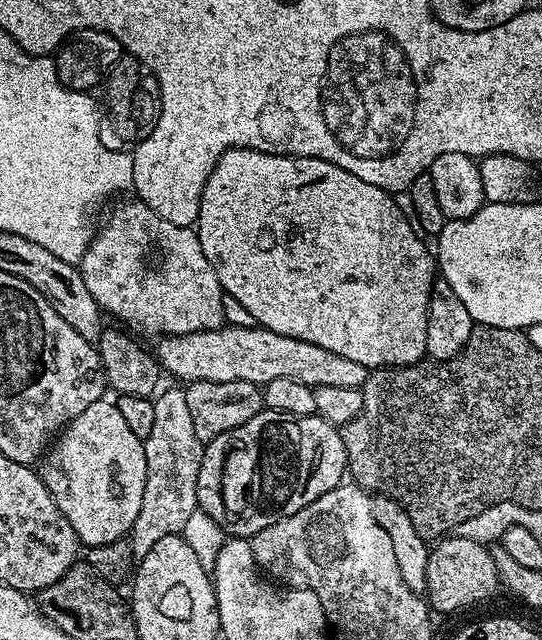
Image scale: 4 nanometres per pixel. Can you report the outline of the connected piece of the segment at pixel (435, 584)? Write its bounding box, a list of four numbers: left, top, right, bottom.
[426,534,500,613]

